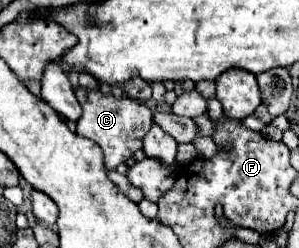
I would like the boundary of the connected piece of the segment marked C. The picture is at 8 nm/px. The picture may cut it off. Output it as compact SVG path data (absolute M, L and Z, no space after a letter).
M75 87L75 97L83 109L79 121L77 121L77 135L93 139L101 149L103 149L103 163L109 171L115 171L119 163L125 163L133 157L135 151L141 149L145 133L151 129L151 111L129 97L113 97L101 93L97 87L87 89L87 87Z

